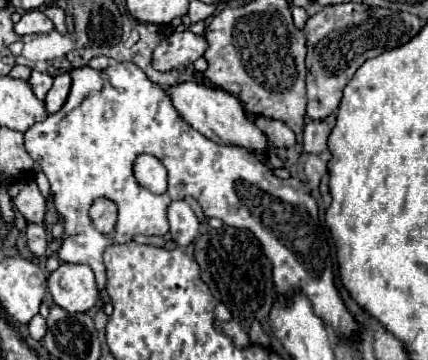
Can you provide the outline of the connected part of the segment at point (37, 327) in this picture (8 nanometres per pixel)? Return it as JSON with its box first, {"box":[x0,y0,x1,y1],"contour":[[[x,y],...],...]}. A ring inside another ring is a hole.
{"box":[28,313,46,341],"contour":[[[40,313],[34,315],[32,321],[28,323],[28,331],[30,331],[30,337],[32,337],[32,339],[40,341],[40,339],[44,337],[44,333],[46,333],[46,319],[44,319]]]}

